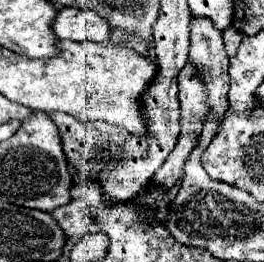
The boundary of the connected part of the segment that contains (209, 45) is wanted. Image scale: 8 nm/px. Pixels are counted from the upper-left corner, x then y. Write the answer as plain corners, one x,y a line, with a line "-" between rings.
191,16
189,28
191,28
189,62
197,66
197,74
201,76
203,86
207,90
207,104
209,104
209,108
207,108
205,116
215,118
215,124
221,126
221,122
225,118
225,112
229,110
229,104
227,104
227,94
229,94
229,74
227,74
229,56
225,54
225,48
223,48
221,30
215,28
211,18
207,18
207,16
201,16
201,18
199,16

